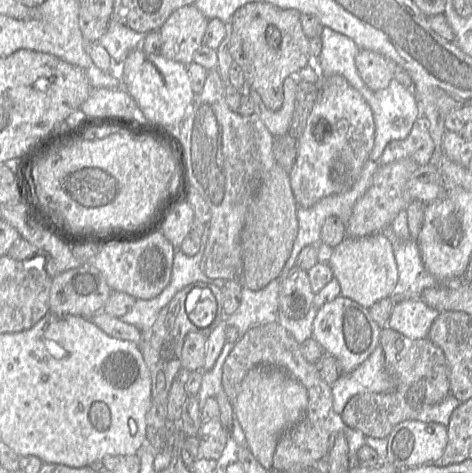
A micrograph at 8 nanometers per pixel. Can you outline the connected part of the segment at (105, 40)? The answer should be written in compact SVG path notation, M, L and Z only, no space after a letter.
M110 19L107 30L99 39L99 43L107 50L117 68L130 51L141 47L145 35Z

